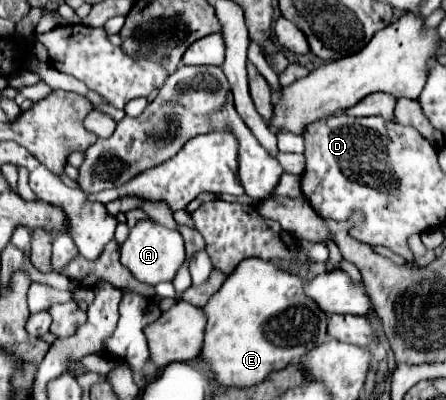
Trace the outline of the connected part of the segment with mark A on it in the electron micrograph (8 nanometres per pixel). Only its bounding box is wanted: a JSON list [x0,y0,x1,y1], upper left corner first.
[121,219,185,285]

